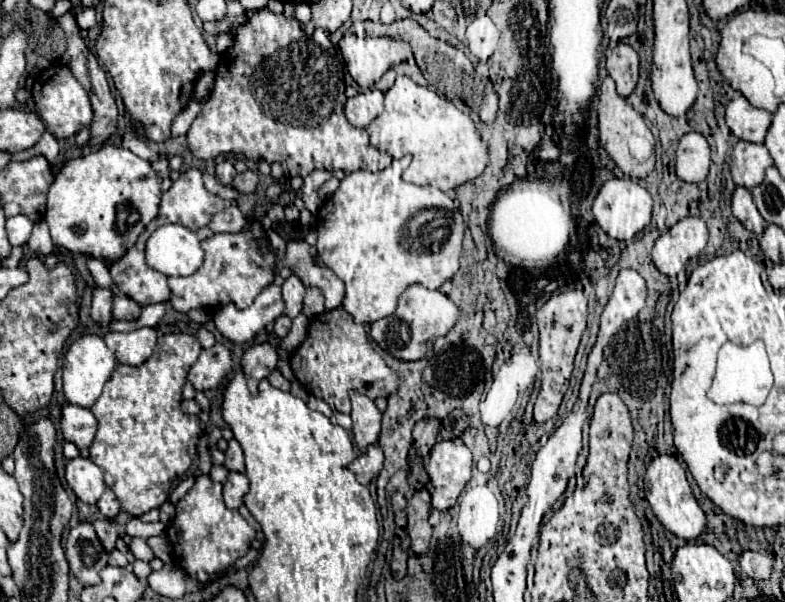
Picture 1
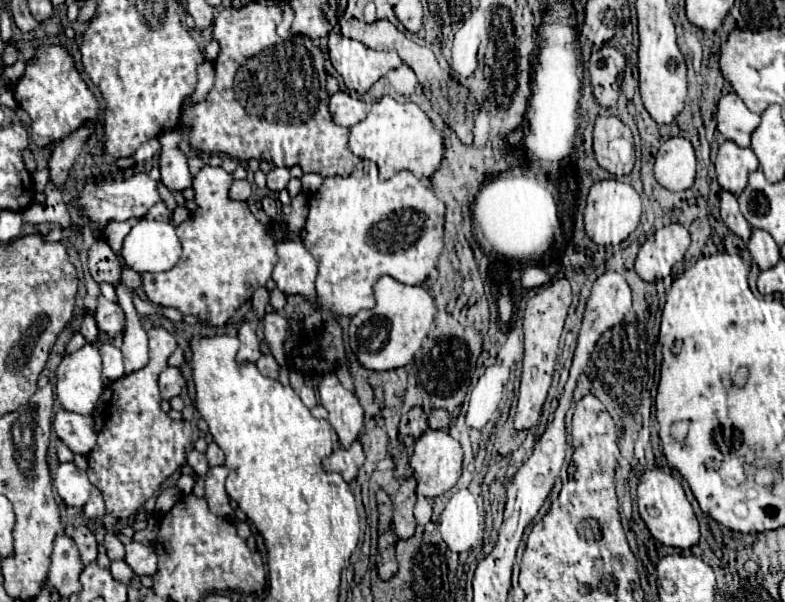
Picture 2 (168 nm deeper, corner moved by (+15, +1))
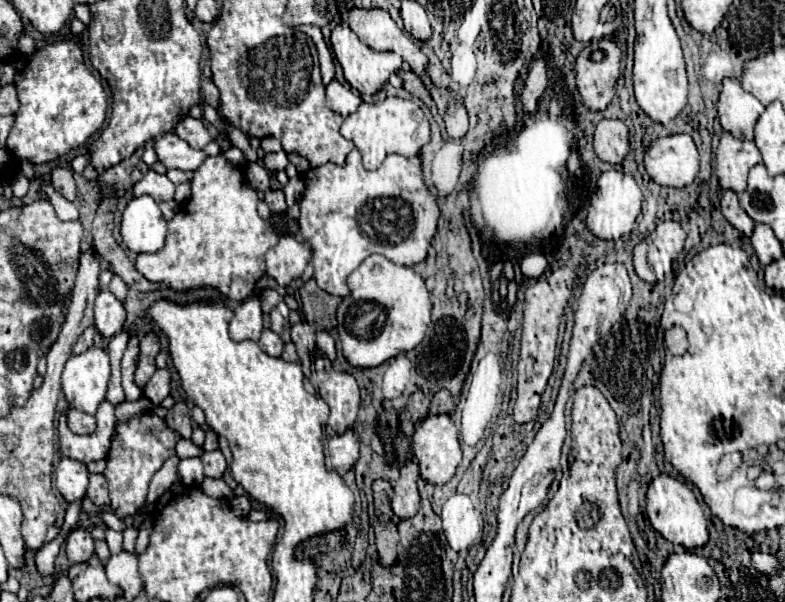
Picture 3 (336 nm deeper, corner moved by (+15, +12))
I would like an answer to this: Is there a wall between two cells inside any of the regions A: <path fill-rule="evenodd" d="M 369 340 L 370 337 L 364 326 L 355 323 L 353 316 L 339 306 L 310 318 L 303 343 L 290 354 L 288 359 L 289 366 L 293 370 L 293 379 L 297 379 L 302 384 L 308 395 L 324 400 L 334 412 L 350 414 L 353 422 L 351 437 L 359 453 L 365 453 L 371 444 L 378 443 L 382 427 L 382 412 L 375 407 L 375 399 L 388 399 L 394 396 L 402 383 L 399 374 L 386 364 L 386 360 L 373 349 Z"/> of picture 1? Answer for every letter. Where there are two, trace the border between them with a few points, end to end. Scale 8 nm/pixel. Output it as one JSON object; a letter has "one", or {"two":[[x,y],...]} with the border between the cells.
{"A":{"two":[[374,400],[363,393],[352,390],[349,393],[350,413]]}}

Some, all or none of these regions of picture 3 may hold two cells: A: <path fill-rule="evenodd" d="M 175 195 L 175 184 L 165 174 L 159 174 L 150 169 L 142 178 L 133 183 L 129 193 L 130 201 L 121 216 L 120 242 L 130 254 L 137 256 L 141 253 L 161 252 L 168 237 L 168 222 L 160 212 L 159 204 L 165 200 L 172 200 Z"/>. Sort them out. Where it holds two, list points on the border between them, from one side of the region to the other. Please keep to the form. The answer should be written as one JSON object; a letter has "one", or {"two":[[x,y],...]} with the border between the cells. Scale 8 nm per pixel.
{"A":{"two":[[129,197],[146,194],[157,203]]}}

